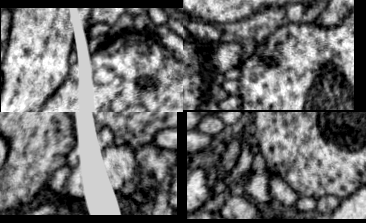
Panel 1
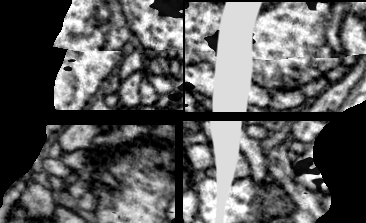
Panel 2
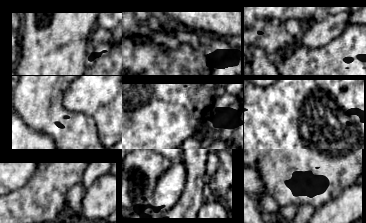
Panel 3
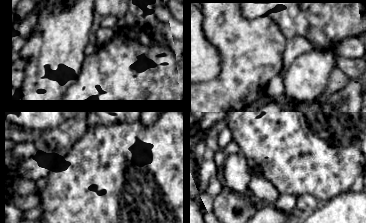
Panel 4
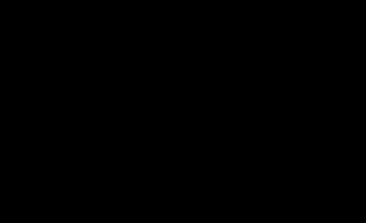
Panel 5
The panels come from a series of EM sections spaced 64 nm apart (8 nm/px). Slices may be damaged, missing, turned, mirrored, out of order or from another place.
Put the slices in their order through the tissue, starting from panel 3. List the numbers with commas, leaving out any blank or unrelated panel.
3, 1, 4, 2

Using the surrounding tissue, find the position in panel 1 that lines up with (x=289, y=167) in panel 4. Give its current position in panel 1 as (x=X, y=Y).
(x=303, y=168)

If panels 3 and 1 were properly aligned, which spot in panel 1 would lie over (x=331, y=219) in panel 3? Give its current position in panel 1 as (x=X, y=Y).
(x=358, y=211)

